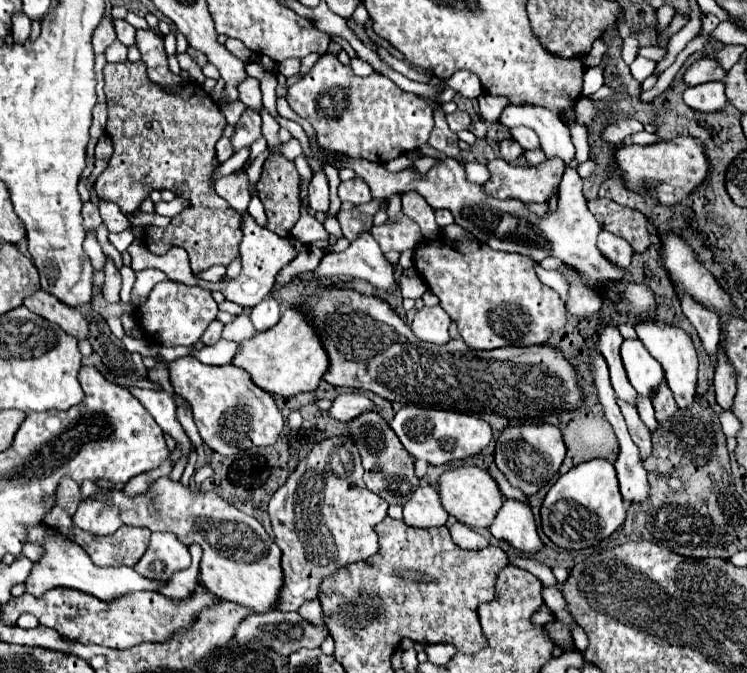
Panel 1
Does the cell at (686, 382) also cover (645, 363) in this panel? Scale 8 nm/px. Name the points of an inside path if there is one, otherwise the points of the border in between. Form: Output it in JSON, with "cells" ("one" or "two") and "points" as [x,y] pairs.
{"cells":"two","points":[[638,339],[648,349],[650,355],[660,363],[661,368],[664,370],[665,380]]}

